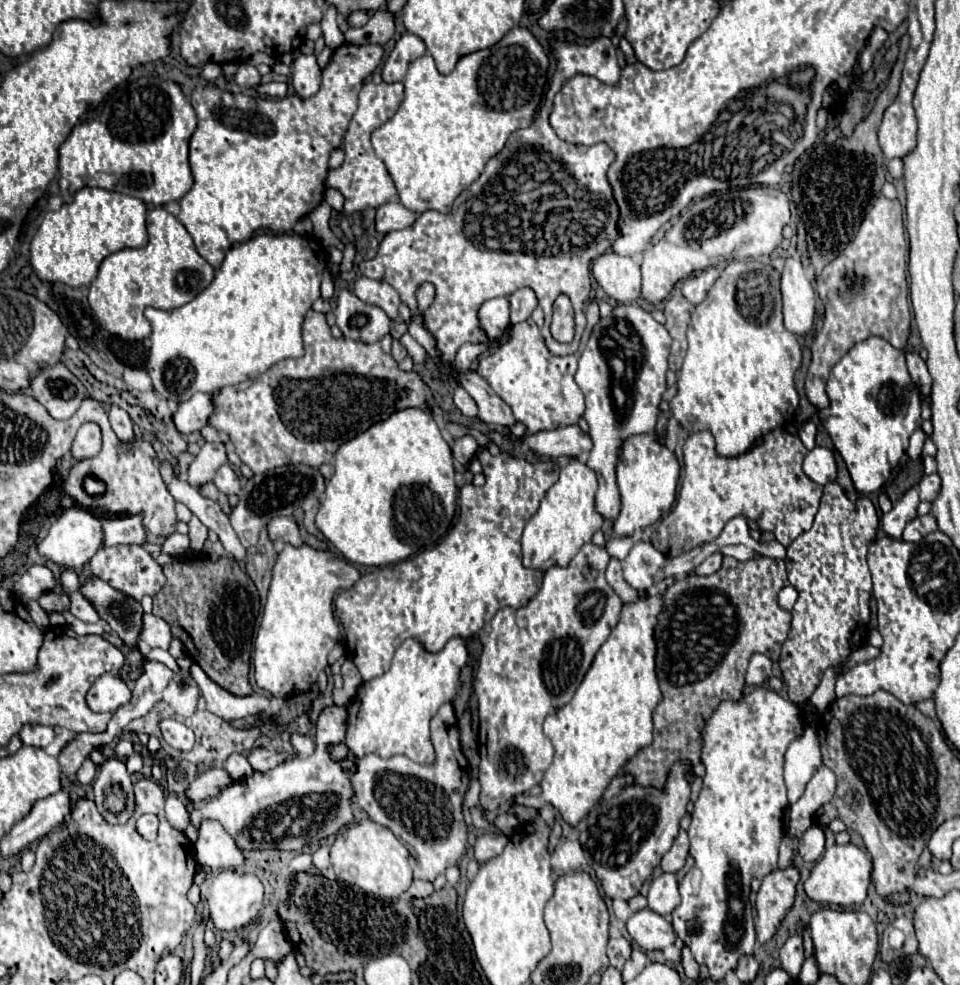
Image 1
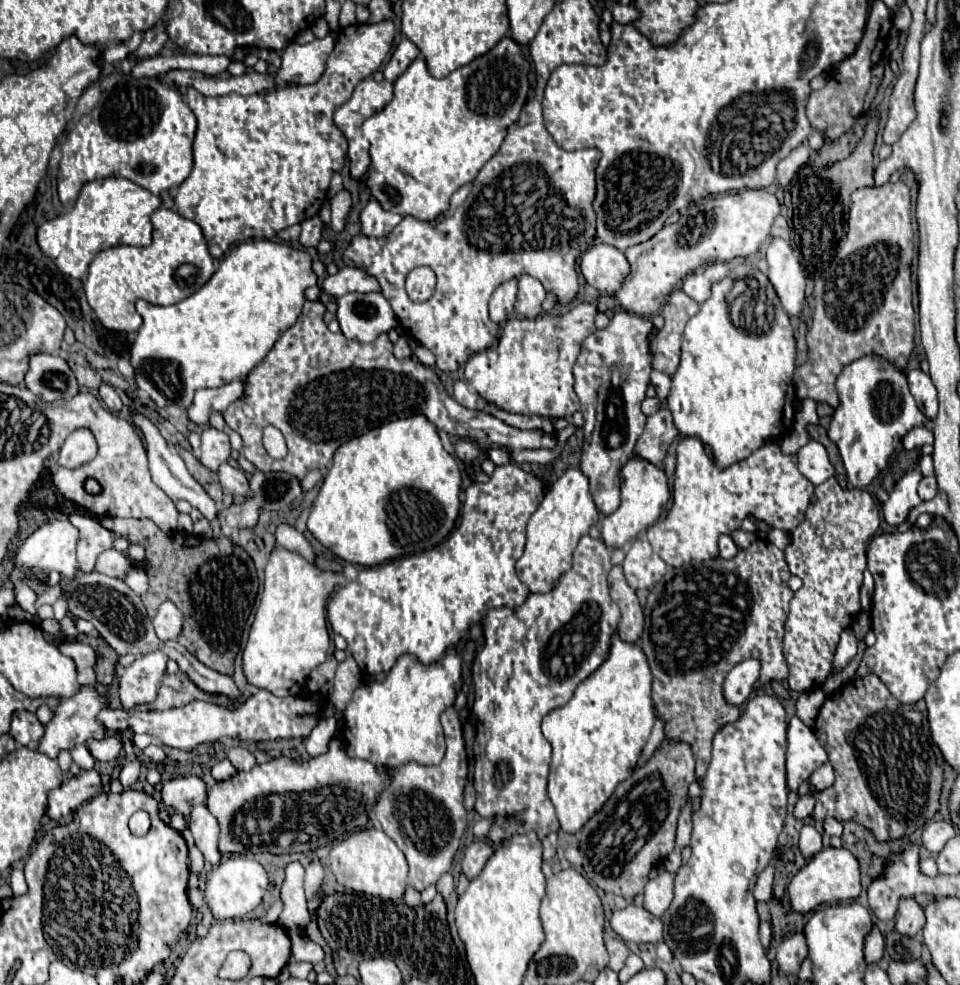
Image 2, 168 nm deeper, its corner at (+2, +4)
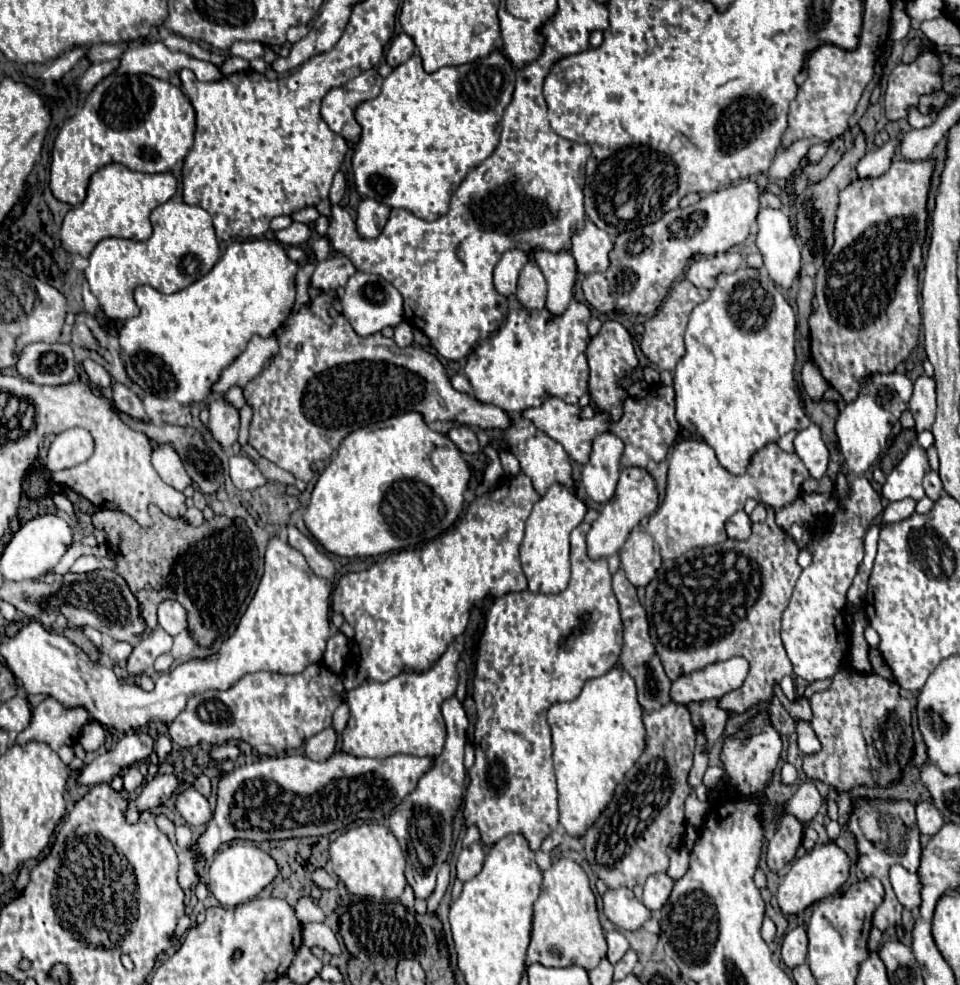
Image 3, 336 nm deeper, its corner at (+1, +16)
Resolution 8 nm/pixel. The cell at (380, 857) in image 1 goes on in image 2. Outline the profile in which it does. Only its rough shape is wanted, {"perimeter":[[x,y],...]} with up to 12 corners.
{"perimeter":[[378,828],[336,842],[330,870],[353,894],[404,896],[408,862]]}

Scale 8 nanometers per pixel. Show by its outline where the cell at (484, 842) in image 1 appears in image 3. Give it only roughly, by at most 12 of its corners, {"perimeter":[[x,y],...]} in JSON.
{"perimeter":[[481,844],[463,848],[457,860],[457,878],[467,882],[483,868]]}

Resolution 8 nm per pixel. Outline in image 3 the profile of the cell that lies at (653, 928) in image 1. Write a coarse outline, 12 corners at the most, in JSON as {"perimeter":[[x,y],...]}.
{"perimeter":[[629,888],[607,890],[603,912],[623,930],[651,916]]}

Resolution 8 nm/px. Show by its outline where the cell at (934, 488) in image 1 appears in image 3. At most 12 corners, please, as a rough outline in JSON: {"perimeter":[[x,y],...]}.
{"perimeter":[[937,472],[923,478],[927,498],[933,502],[941,496],[943,484]]}

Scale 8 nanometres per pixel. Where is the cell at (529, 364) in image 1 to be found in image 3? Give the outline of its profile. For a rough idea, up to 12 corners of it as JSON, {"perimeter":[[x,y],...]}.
{"perimeter":[[509,310],[467,358],[473,398],[521,414],[589,382],[591,310]]}

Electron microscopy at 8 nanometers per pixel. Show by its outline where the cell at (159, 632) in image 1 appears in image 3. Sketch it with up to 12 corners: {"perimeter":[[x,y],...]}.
{"perimeter":[[175,600],[159,606],[159,626],[171,636],[187,630],[185,608]]}

